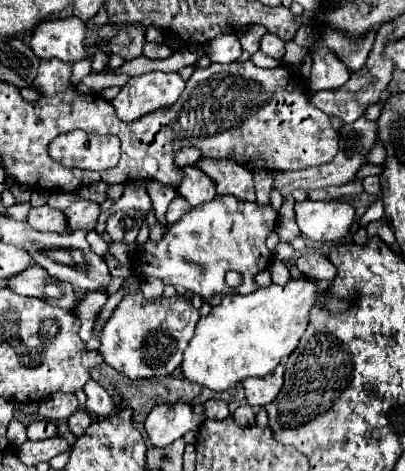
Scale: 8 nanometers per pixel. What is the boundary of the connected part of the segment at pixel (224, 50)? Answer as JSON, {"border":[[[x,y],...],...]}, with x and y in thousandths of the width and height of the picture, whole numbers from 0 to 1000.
{"border":[[[578,72],[533,76],[528,85],[519,85],[519,93],[509,93],[509,119],[519,123],[519,132],[568,136],[588,127],[593,115],[598,115],[598,98]]]}

